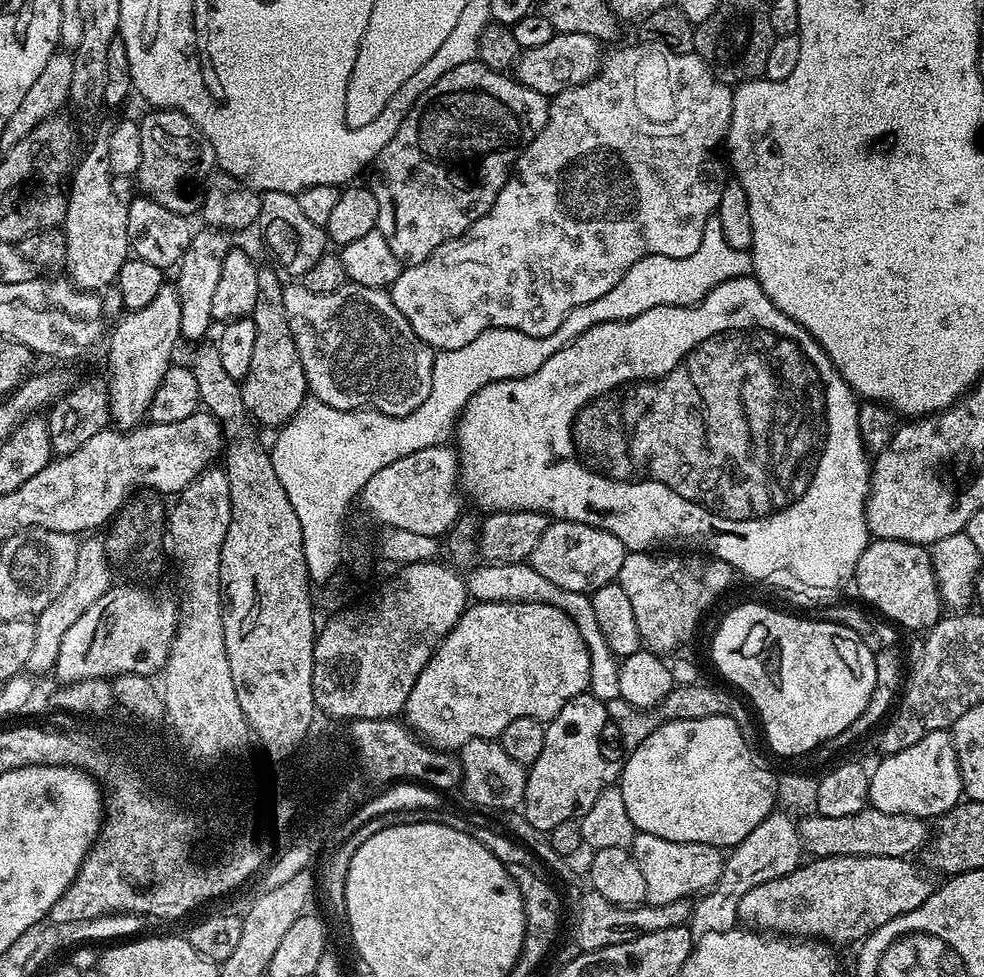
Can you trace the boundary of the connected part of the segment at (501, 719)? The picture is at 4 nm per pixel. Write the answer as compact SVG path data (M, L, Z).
M472 602L418 674L402 716L408 728L433 748L458 750L471 740L496 740L514 718L552 720L570 698L589 691L589 682L588 647L582 642L582 634L578 634L578 626L562 610L542 602Z

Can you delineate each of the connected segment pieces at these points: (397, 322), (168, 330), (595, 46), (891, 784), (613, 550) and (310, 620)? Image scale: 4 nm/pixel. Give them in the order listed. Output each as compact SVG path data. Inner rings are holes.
M288 282L284 284L282 306L286 306L286 322L290 322L290 334L306 374L308 390L315 399L347 412L372 408L391 416L405 416L430 398L436 352L414 334L410 322L394 306L385 289L349 282L330 294L314 294L306 290L303 282Z
M165 282L157 297L134 312L127 311L116 323L108 344L110 380L107 381L111 421L121 431L131 431L145 421L149 404L166 370L172 366L173 348L181 339L182 306L173 283Z
M557 32L550 42L542 46L525 48L519 53L514 65L515 79L525 84L530 90L538 90L538 94L546 97L562 94L562 90L582 86L600 71L602 63L601 41L590 34L566 34Z
M947 731L926 734L921 740L914 742L914 746L906 746L906 750L898 750L893 756L884 756L881 761L881 764L876 769L873 767L870 772L868 802L871 807L886 814L939 818L961 803L964 787L960 781L956 751Z
M553 519L538 546L534 546L530 563L542 578L550 578L554 586L591 594L619 577L625 555L624 544L614 534L582 522Z
M204 342L196 349L192 373L198 382L198 394L201 405L210 415L220 423L223 439L226 441L226 455L222 464L224 473L230 482L230 498L232 499L232 521L226 530L226 538L222 542L220 551L220 591L224 605L224 633L226 634L226 658L230 662L230 678L234 678L234 688L239 688L241 703L244 704L245 712L251 716L252 724L256 725L256 731L264 737L265 744L268 744L272 752L279 755L291 751L291 748L304 735L308 724L309 713L311 712L311 701L314 698L312 690L312 648L318 631L318 621L312 617L312 596L308 593L310 581L308 579L308 567L304 557L304 539L302 538L302 526L298 522L298 514L294 514L294 506L290 506L290 498L286 498L286 490L282 490L282 482L278 482L278 474L274 474L272 458L267 447L260 445L256 437L257 429L249 413L247 406L242 402L240 384L230 374L226 374L222 366L222 357L218 354L215 343Z

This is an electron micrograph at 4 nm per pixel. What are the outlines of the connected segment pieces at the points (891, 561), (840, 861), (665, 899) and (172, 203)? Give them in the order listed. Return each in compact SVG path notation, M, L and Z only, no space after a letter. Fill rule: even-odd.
M873 539L866 550L862 550L862 558L858 558L855 584L857 594L865 600L863 603L869 609L877 608L882 615L889 616L904 628L927 630L940 621L942 601L939 584L935 578L931 551L925 545Z
M822 856L809 861L782 878L754 886L750 894L742 894L742 902L738 902L739 919L768 934L819 938L832 946L855 945L878 930L878 926L918 910L930 898L934 887L927 871L919 872L911 859L902 856Z
M637 832L632 837L630 851L634 862L638 862L638 870L642 870L642 879L646 881L646 901L649 904L669 904L679 900L699 897L713 888L724 869L726 859L721 849L702 842L670 842L670 838L658 838L658 834Z
M157 108L155 110L148 110L148 113L146 113L144 117L139 117L138 123L140 125L140 133L142 134L142 162L138 166L134 180L135 183L140 183L140 188L144 191L141 193L143 193L147 199L158 202L158 206L166 206L166 210L174 210L174 214L189 218L195 217L197 213L201 211L202 185L205 183L208 175L217 167L214 146L210 146L210 142L198 130L198 126L194 126L194 122L188 115L186 115L186 113L176 112L173 108Z

